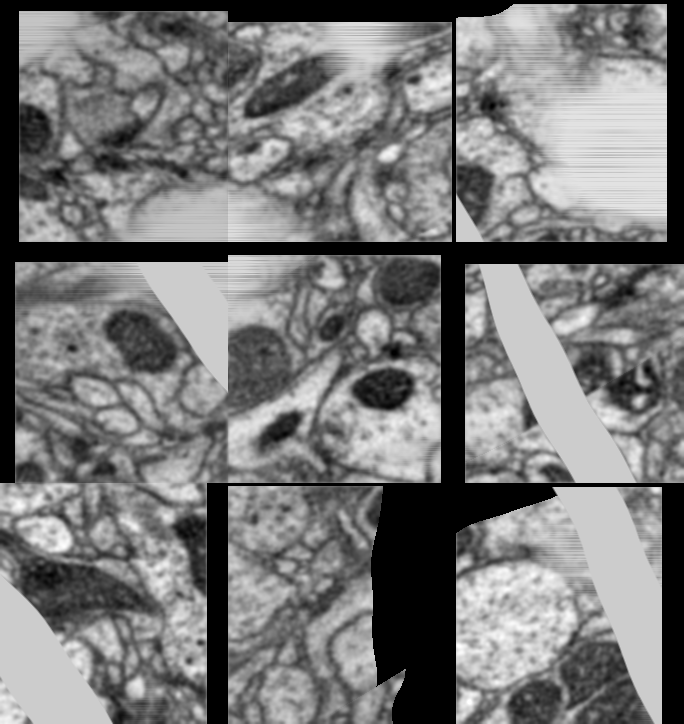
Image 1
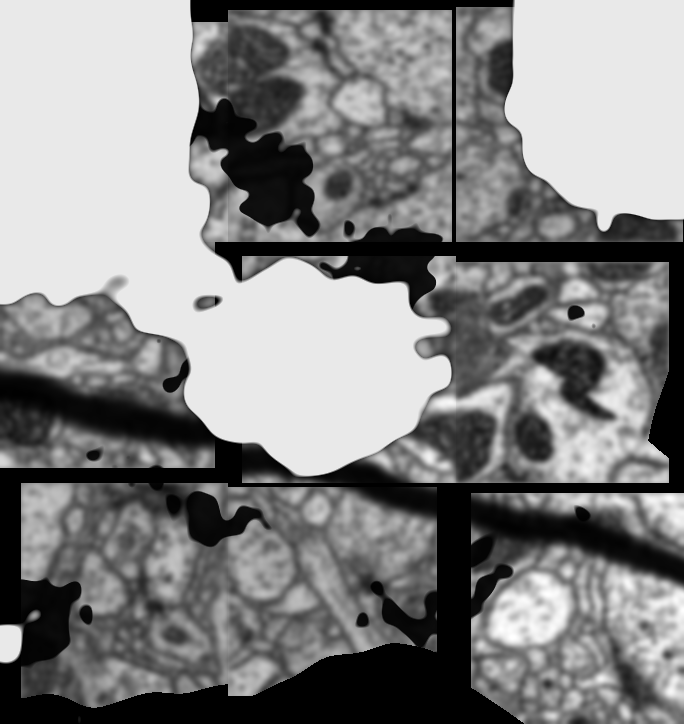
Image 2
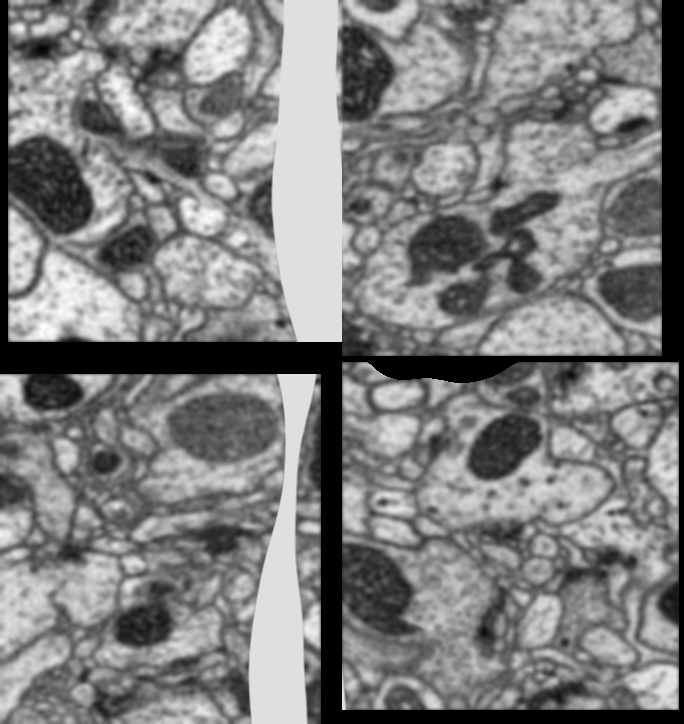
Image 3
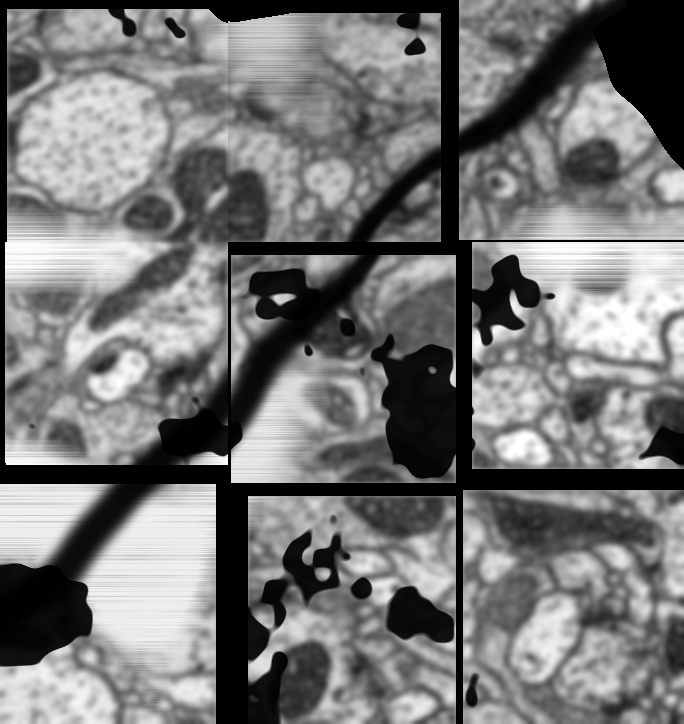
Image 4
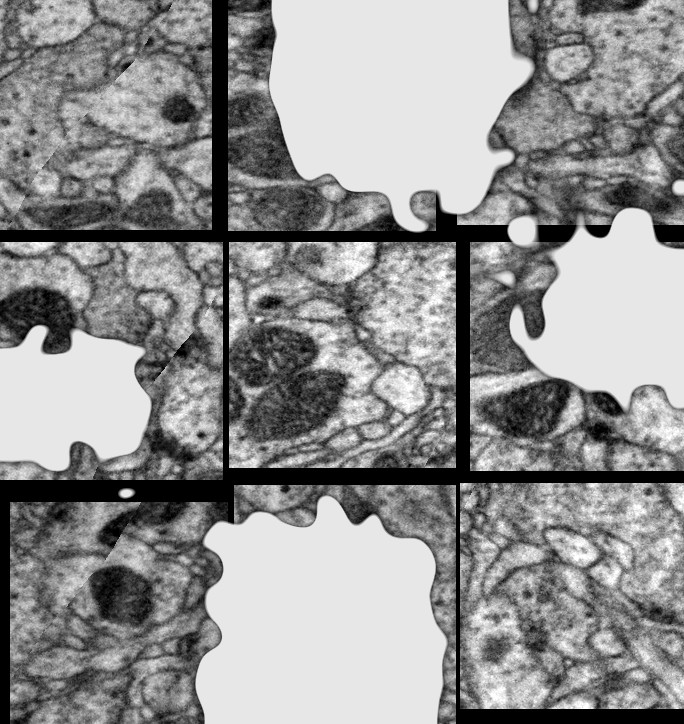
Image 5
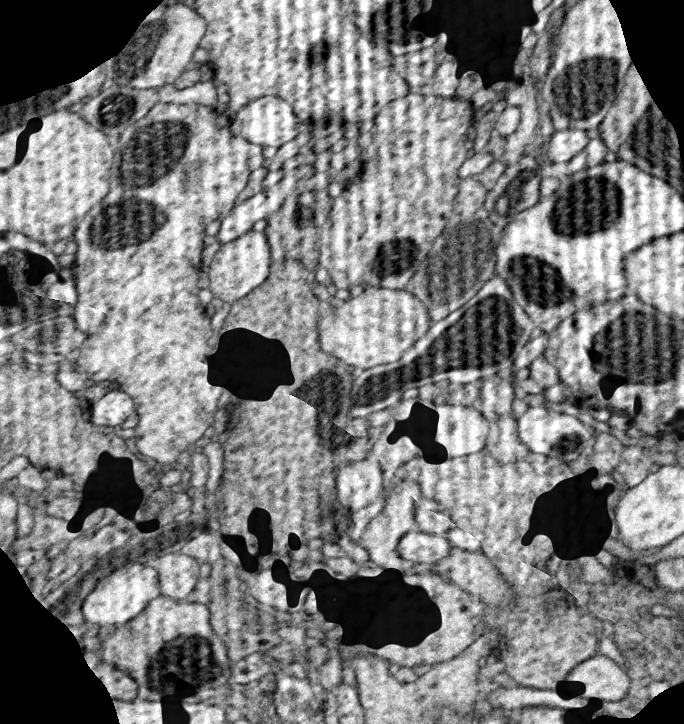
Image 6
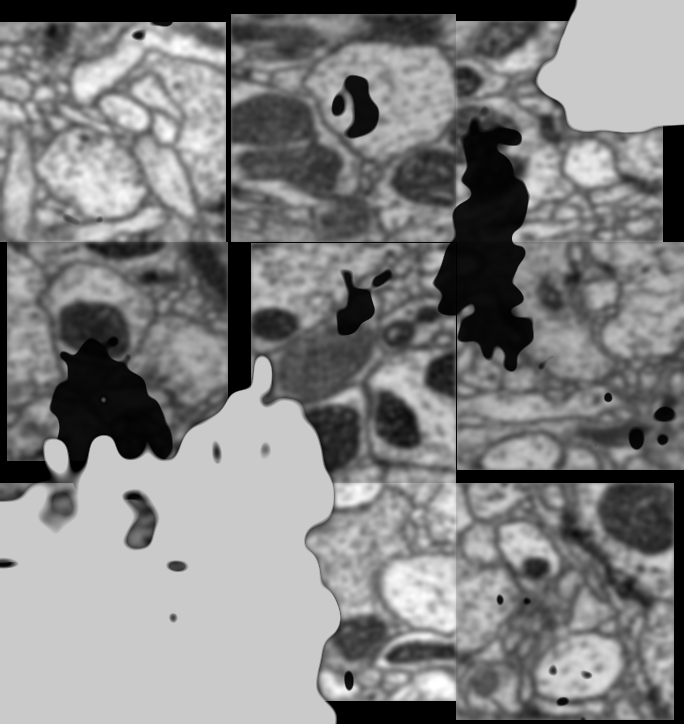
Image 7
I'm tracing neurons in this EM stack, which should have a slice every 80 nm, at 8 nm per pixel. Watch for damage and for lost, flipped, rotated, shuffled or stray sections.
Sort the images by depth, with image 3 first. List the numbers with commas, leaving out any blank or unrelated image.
3, 4, 1, 5, 2, 7, 6

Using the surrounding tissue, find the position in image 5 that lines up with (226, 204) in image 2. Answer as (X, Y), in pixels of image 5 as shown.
(25, 7)

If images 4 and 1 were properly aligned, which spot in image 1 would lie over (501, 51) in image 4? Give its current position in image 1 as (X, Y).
(268, 582)

